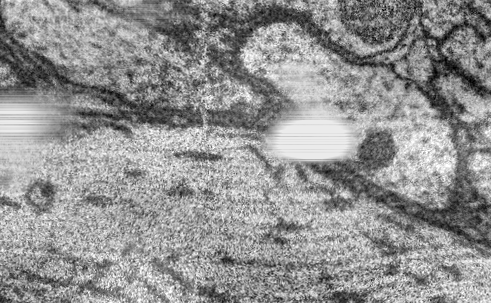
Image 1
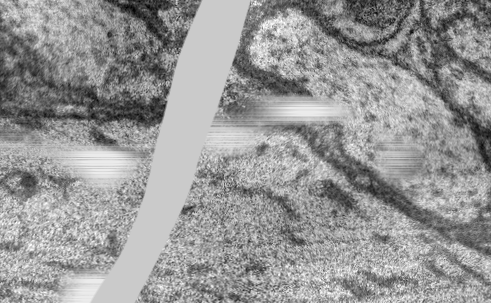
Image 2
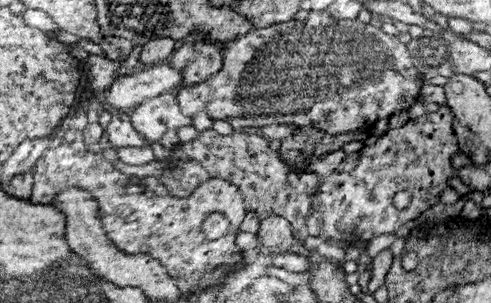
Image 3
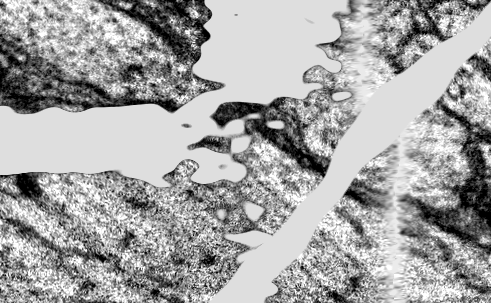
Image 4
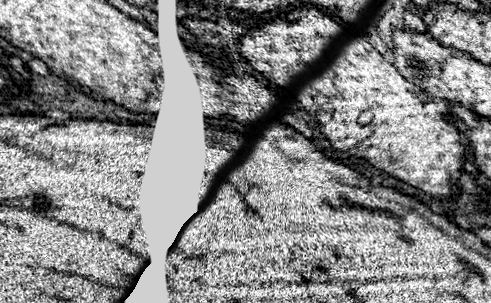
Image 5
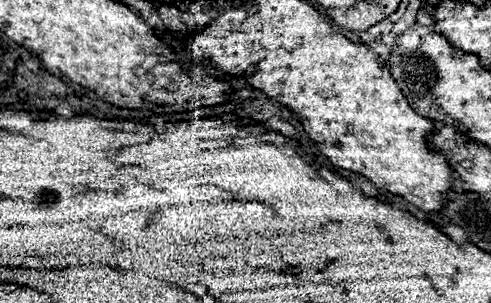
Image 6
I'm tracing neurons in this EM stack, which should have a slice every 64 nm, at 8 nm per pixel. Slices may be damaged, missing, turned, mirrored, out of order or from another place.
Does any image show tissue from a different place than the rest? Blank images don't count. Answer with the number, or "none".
3

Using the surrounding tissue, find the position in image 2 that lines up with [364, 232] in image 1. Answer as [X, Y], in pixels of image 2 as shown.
[387, 239]

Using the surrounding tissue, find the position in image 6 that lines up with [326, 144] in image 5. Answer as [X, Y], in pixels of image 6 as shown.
[320, 154]

